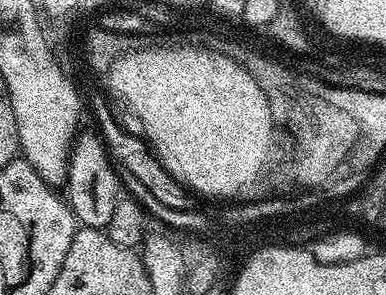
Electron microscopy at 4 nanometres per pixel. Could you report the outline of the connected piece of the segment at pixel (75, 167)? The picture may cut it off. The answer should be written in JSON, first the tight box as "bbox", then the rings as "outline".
{"bbox":[64,134,120,229],"outline":[[[79,134],[72,143],[70,161],[66,168],[64,198],[74,211],[75,220],[81,226],[105,229],[108,221],[112,221],[112,209],[116,209],[120,198],[119,172],[112,162],[112,156],[105,142],[97,134],[94,135]]]}

